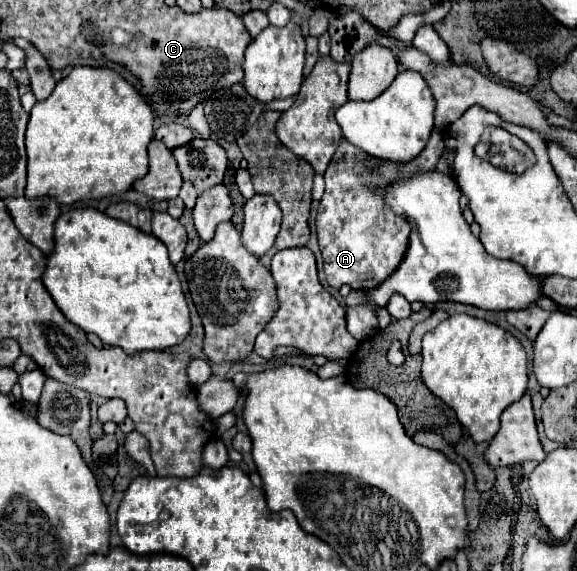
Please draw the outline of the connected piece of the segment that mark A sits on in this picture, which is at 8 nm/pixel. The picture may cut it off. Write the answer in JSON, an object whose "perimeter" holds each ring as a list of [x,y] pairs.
{"perimeter":[[[343,138],[325,172],[325,194],[317,208],[315,226],[327,284],[337,290],[343,284],[353,290],[373,290],[381,286],[397,270],[407,252],[411,226],[405,218],[385,210],[381,198],[363,186],[361,170],[365,166],[385,166],[385,162],[367,156]]]}

